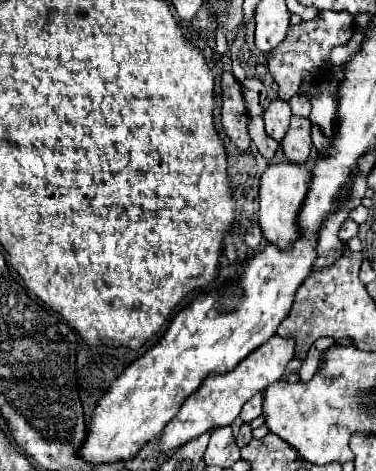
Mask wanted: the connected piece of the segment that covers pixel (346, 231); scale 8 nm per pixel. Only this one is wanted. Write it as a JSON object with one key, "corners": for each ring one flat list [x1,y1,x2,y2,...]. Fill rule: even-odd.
{"corners":[[347,219,347,221,341,225,341,231,339,231,339,239,341,239,343,243,347,243,351,237,355,237,355,235,357,235,357,229,359,229,359,225,357,225,355,221]]}

